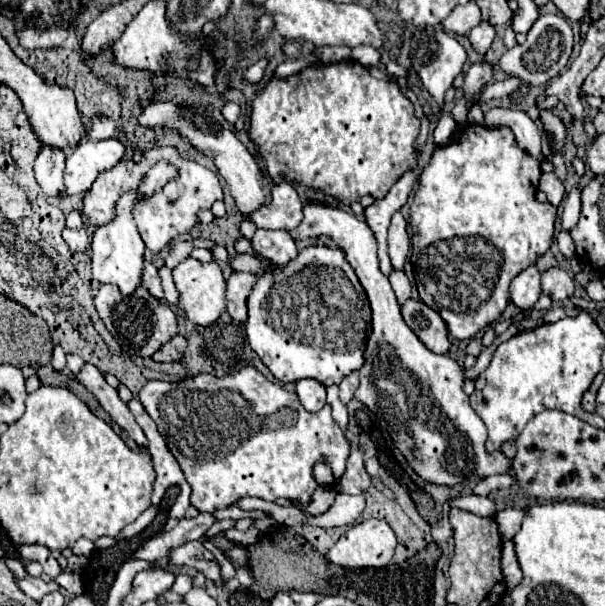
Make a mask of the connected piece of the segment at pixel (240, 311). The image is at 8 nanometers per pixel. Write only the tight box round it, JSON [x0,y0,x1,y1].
[227,272,257,322]

